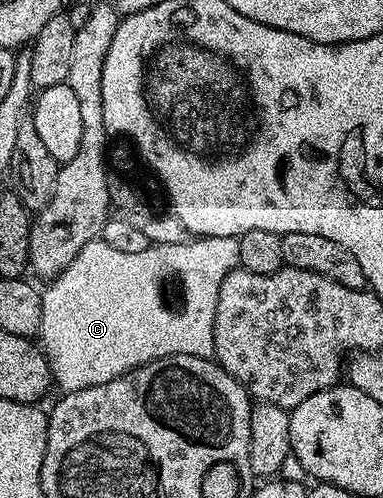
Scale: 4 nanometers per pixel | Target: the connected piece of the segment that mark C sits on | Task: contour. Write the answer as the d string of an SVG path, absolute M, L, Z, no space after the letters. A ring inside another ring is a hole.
M197 236L192 240L179 244L159 244L148 245L145 252L117 252L117 248L109 248L101 240L96 240L85 244L81 252L57 275L56 278L50 279L48 290L42 291L43 303L41 304L41 328L38 337L43 338L41 349L47 355L47 362L51 366L51 376L56 387L60 386L60 391L72 394L85 388L93 388L97 384L105 384L125 372L129 372L138 366L149 364L158 358L173 356L174 354L184 354L185 356L201 356L202 358L214 359L215 341L213 340L213 320L217 312L217 296L221 292L221 280L229 276L231 270L240 269L239 265L239 239L230 238L229 236L209 236L208 238ZM176 278L179 281L179 294L183 299L180 300L179 306L170 306L167 298L163 295L163 282L171 282Z

